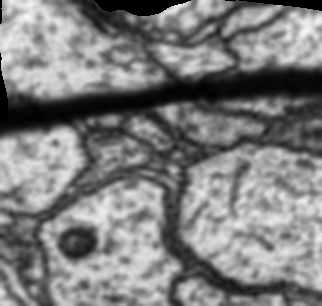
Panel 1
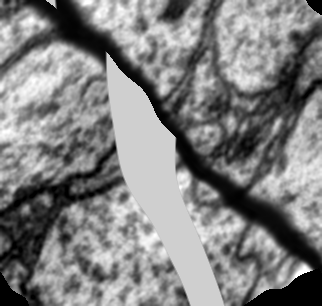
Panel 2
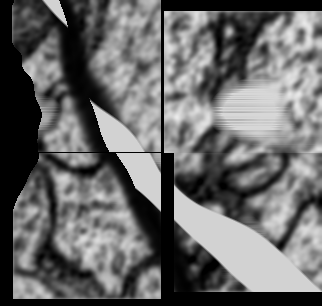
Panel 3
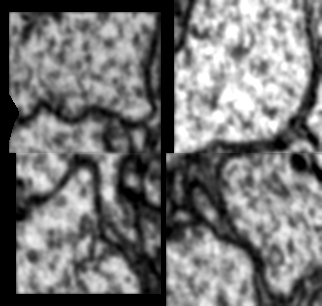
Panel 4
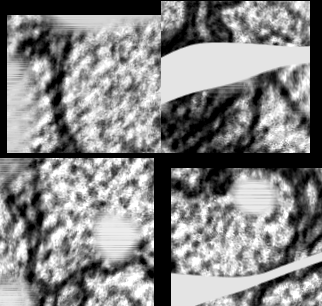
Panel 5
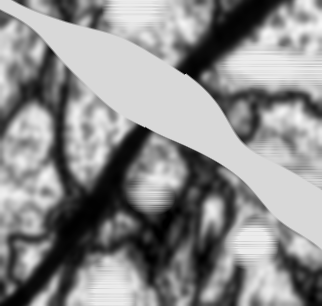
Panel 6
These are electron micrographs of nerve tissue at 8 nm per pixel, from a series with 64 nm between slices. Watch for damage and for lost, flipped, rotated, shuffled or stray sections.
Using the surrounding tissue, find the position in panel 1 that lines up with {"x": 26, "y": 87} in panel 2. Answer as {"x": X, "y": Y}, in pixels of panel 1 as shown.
{"x": 254, "y": 257}

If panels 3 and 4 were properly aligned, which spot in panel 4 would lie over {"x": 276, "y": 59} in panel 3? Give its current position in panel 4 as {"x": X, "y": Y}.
{"x": 133, "y": 20}

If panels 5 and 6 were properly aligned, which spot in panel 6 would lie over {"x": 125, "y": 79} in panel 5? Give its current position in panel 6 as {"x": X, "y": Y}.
{"x": 121, "y": 124}

